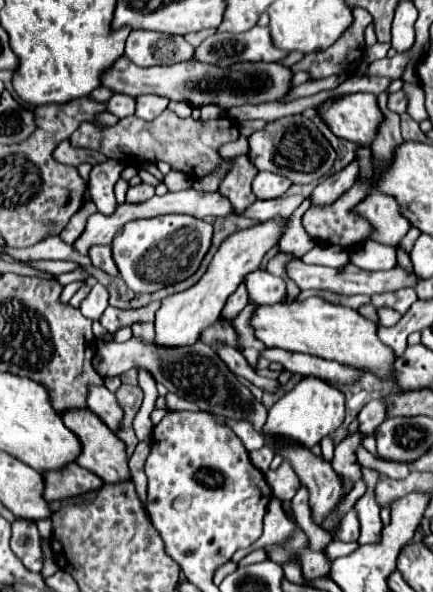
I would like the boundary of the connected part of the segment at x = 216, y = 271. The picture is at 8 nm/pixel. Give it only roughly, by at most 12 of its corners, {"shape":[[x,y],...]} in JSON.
{"shape":[[287,220],[231,234],[195,286],[155,314],[155,346],[191,346]]}

